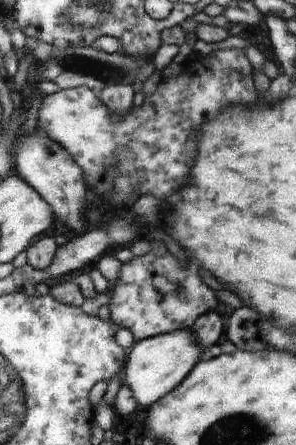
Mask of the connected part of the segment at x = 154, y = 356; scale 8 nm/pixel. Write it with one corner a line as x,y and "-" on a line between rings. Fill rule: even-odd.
180,329
131,343
132,350
123,371
123,382
131,388
137,402
147,407
152,407
176,388
202,359
201,347
193,338
191,330

